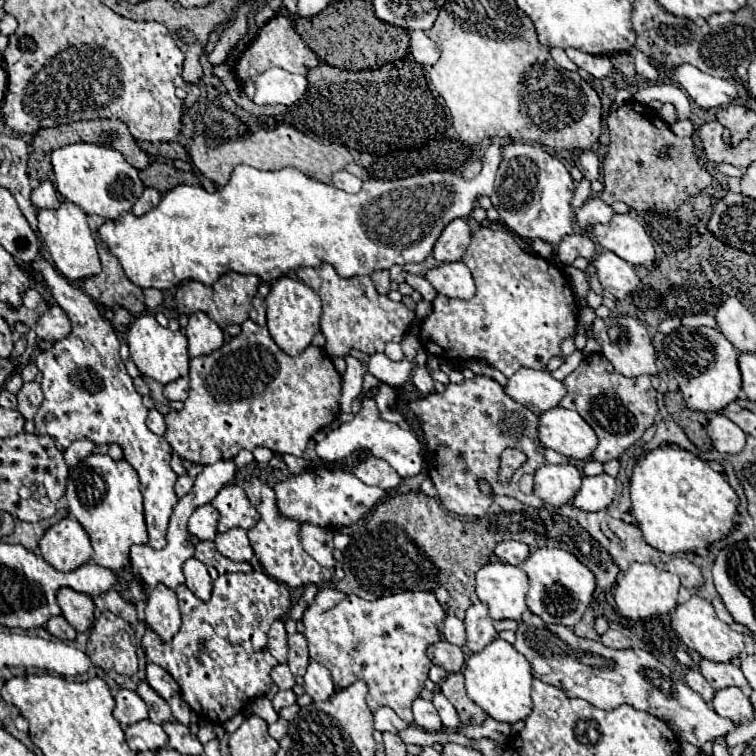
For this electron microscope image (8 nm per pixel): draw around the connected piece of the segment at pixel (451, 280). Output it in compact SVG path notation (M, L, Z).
M441 263L425 273L425 279L433 289L451 299L471 299L475 295L475 283L469 269L461 263Z

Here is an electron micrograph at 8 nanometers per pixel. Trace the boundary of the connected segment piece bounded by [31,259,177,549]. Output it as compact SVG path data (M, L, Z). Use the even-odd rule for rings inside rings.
M45 259L31 261L31 267L41 273L51 297L67 313L73 323L73 331L57 341L51 349L37 355L37 369L43 373L41 389L45 401L41 403L35 415L35 433L43 431L55 439L55 445L65 451L69 443L77 439L91 439L97 445L101 443L119 443L123 447L125 459L137 471L141 481L143 505L145 505L145 523L149 533L149 547L163 549L169 517L177 505L173 485L177 475L173 473L169 459L169 443L151 433L145 425L147 409L141 403L141 395L133 387L123 359L119 357L119 339L107 319L101 317L99 307L77 287L71 287L65 277L61 277L55 267Z

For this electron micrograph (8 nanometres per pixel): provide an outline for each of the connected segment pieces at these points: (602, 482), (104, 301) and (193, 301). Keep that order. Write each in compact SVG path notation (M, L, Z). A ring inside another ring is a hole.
M605 473L597 477L583 477L583 485L571 499L571 505L579 511L605 511L615 497L615 477Z
M99 245L99 257L101 257L101 265L103 271L95 277L85 279L85 293L99 305L113 309L115 307L123 307L129 313L143 313L145 311L145 303L143 303L143 293L141 287L133 285L119 261L103 247Z
M227 273L211 287L205 287L197 281L187 281L175 291L175 311L177 311L177 315L185 315L185 317L189 317L197 311L203 311L221 329L225 329L233 323L243 323L245 319L249 319L251 301L257 295L259 283L261 281L257 275L241 275L241 273Z

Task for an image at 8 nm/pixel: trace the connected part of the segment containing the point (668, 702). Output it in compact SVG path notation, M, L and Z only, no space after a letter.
M531 617L527 621L521 621L513 647L521 655L525 655L525 659L531 663L533 675L537 679L563 689L569 697L585 699L591 705L595 705L597 709L615 709L615 707L627 703L627 705L639 709L639 711L647 711L647 713L659 717L661 721L665 721L671 727L671 731L679 739L689 741L697 747L701 747L705 741L715 741L717 737L725 737L729 731L733 731L737 727L737 723L733 723L731 719L725 719L725 717L717 715L705 703L705 699L701 699L701 695L697 695L693 689L689 689L681 679L675 679L673 673L661 661L657 661L649 651L643 651L643 649L621 649L621 651L619 649L609 649L599 641L589 641L589 639L577 637L573 633L573 629L569 629L565 625L543 627L543 621L539 617Z

